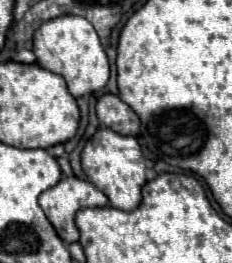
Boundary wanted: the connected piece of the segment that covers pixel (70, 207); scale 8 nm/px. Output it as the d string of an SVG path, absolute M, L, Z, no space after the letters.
M61 178L57 186L39 196L39 206L65 244L79 242L79 230L75 226L75 214L79 210L105 208L107 204L109 200L101 190L79 178Z

